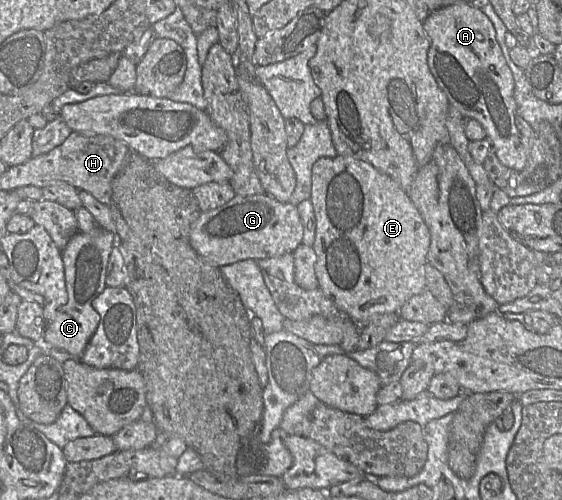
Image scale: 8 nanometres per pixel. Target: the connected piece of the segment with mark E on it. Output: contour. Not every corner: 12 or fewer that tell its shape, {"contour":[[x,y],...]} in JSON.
{"contour":[[351,156],[312,167],[315,273],[364,325],[427,289],[430,231]]}

